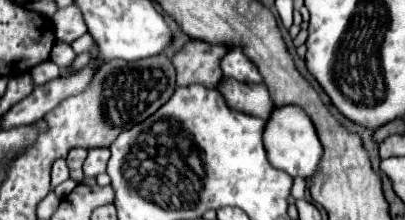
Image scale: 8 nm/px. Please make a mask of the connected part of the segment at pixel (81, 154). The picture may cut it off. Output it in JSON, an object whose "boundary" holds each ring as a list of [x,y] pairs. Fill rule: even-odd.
{"boundary":[[[72,149],[72,151],[68,153],[68,157],[66,157],[66,163],[68,163],[68,167],[70,167],[70,177],[72,177],[74,181],[78,181],[78,183],[80,183],[80,179],[82,179],[82,163],[84,163],[86,155],[88,155],[86,149]]]}

